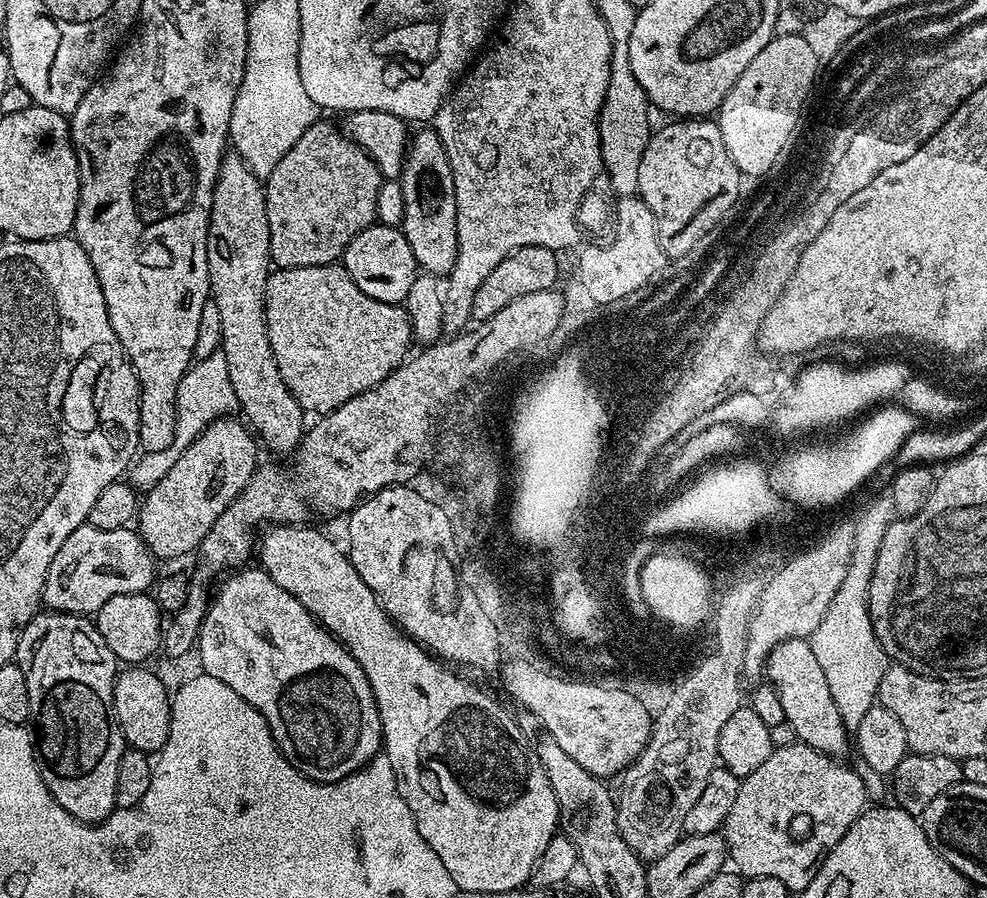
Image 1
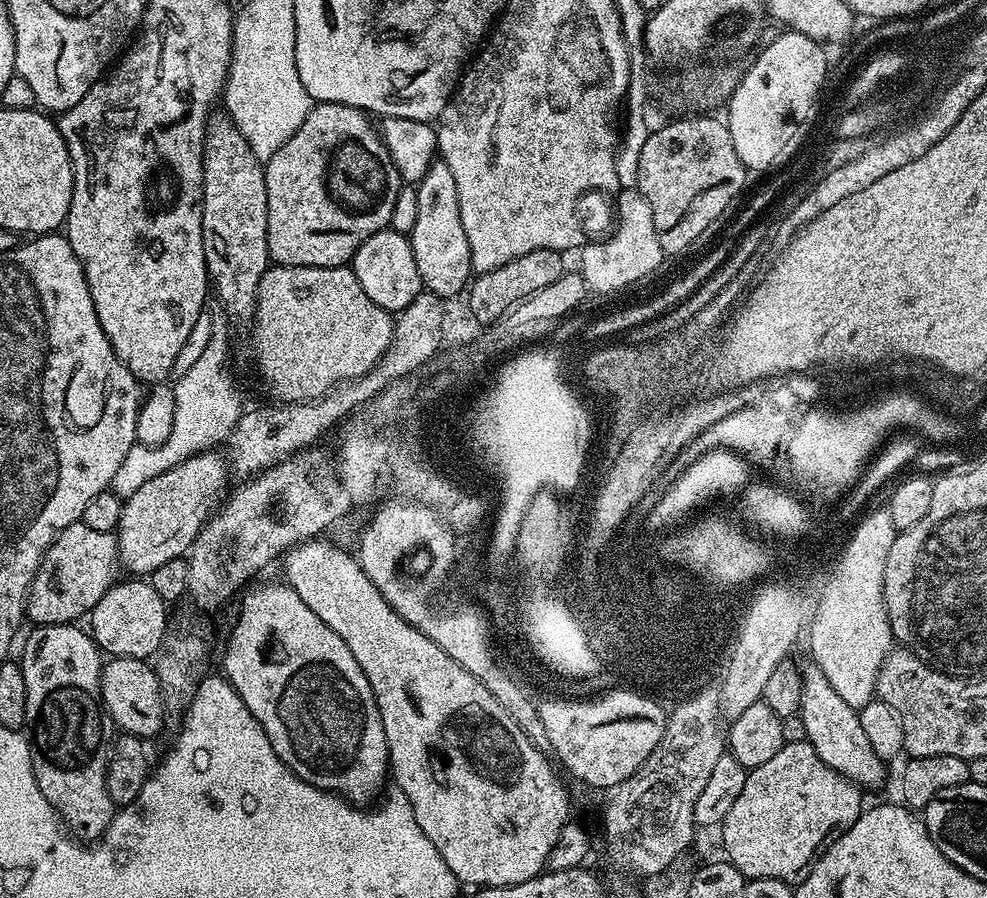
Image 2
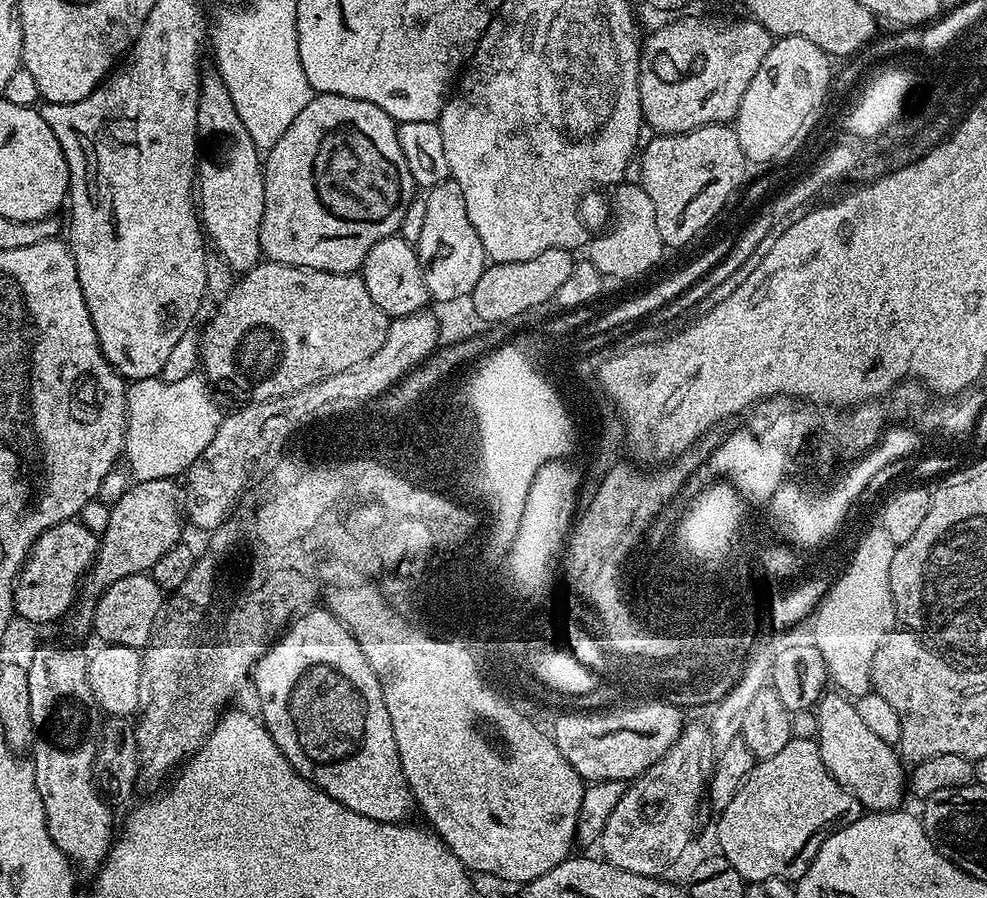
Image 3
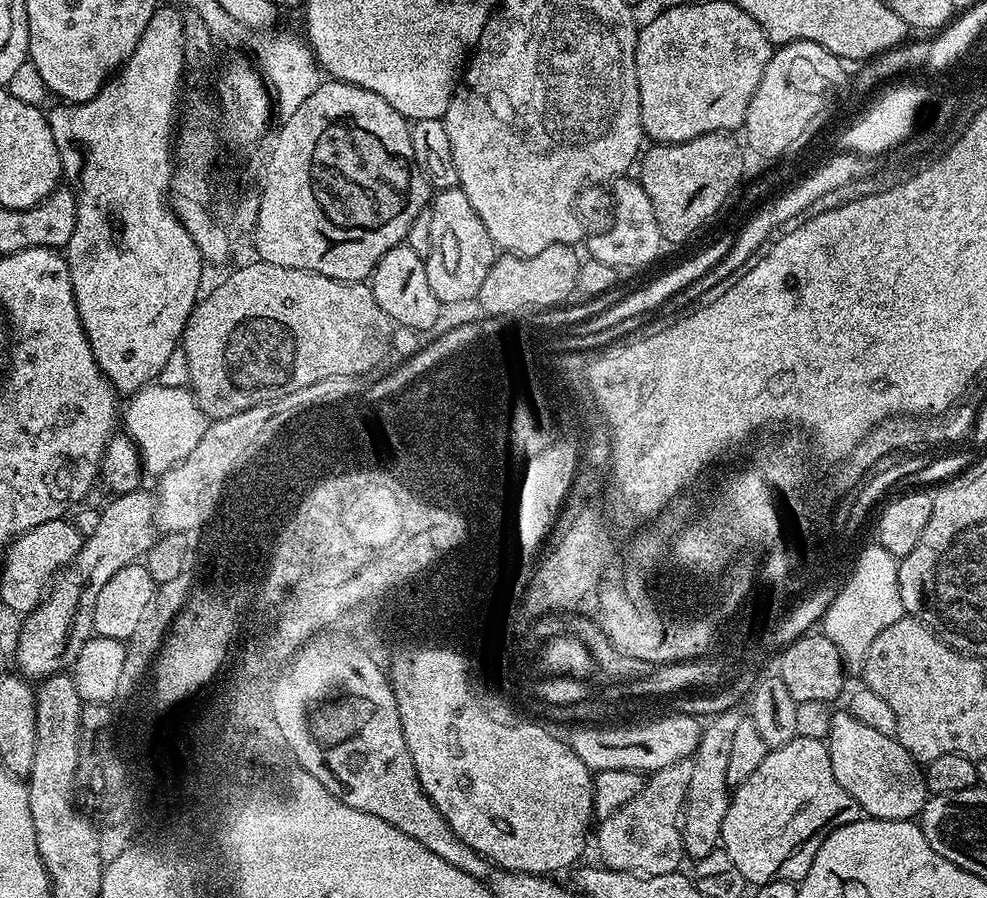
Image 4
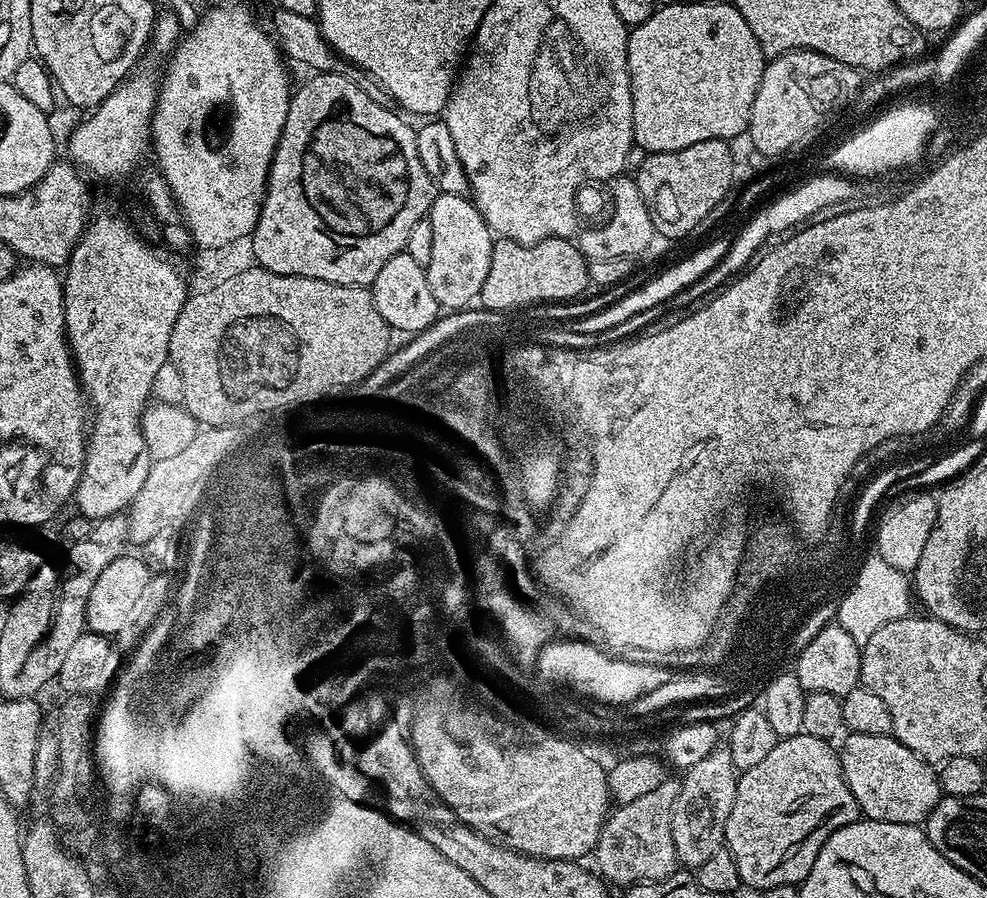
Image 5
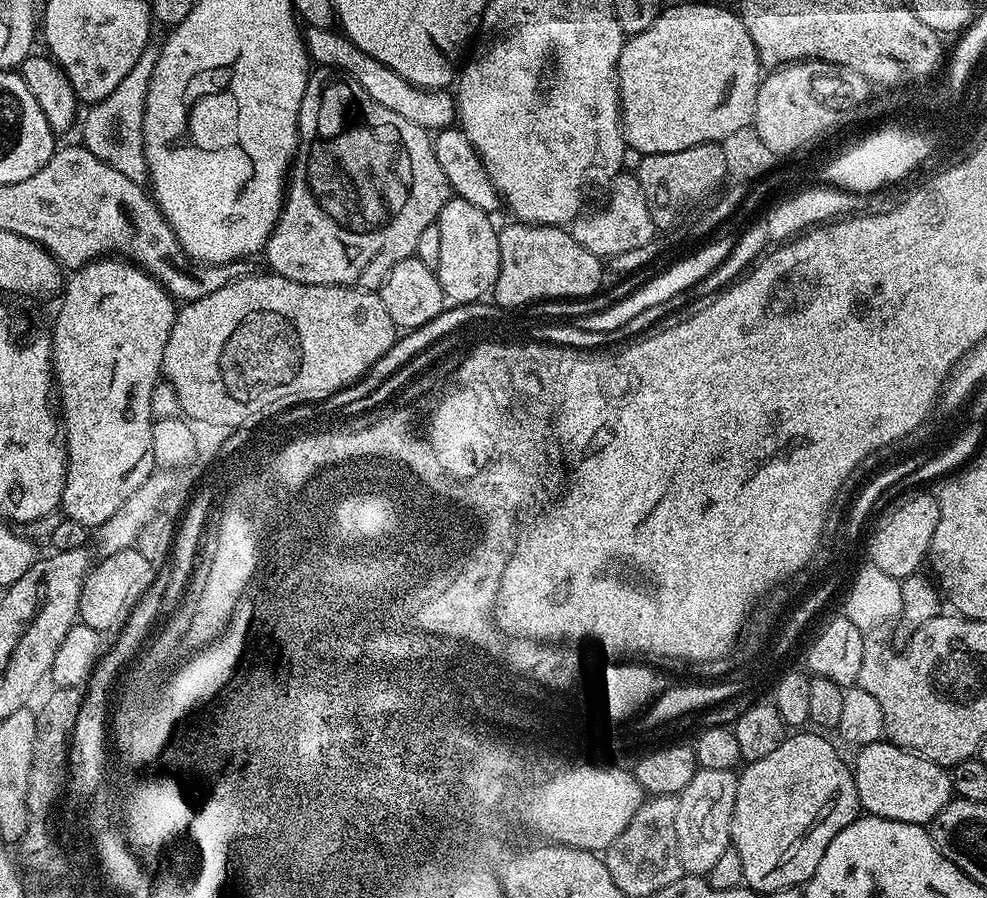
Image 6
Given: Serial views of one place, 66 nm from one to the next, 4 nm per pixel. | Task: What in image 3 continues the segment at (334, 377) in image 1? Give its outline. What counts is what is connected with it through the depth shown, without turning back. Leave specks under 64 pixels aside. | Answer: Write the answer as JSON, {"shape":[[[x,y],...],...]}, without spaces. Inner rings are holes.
{"shape":[[[268,260],[254,265],[237,280],[240,281],[225,294],[224,301],[209,318],[204,332],[199,333],[202,372],[213,385],[244,388],[256,380],[253,397],[273,400],[302,390],[330,374],[350,370],[358,362],[366,362],[386,342],[390,317],[370,298],[363,275],[295,268]]]}

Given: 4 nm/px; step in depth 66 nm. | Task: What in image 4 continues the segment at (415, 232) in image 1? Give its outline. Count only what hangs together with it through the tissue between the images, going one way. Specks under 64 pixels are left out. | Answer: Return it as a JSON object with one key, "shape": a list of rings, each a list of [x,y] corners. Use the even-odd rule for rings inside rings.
{"shape":[[[458,186],[439,189],[439,191],[431,197],[430,207],[427,211],[430,214],[430,250],[428,251],[428,255],[424,257],[424,265],[426,266],[426,278],[430,282],[430,290],[434,290],[434,298],[438,298],[441,304],[475,299],[478,290],[482,290],[482,282],[486,278],[486,274],[490,274],[490,266],[496,261],[498,255],[496,244],[490,238],[490,234],[486,234],[486,226],[482,226],[482,218],[478,218],[478,214],[474,214],[474,206],[470,206],[470,198],[466,198],[466,194]]]}

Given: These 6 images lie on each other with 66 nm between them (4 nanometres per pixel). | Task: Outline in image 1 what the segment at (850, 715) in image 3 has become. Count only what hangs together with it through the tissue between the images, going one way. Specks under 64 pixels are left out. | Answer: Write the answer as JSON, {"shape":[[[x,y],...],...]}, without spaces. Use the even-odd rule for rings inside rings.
{"shape":[[[807,639],[803,640],[787,640],[778,645],[777,648],[772,649],[768,653],[768,658],[766,661],[766,680],[767,683],[771,684],[773,688],[776,689],[778,698],[782,702],[782,710],[784,711],[785,721],[788,721],[790,725],[794,728],[794,734],[796,735],[797,741],[799,743],[810,746],[814,750],[819,752],[825,752],[827,756],[835,756],[837,758],[843,757],[843,752],[850,748],[850,732],[849,729],[845,728],[842,718],[838,714],[838,706],[834,706],[834,698],[830,694],[830,686],[826,686],[826,678],[822,674],[822,666],[818,666],[818,658],[814,658],[814,650],[812,649],[811,643]]]}

